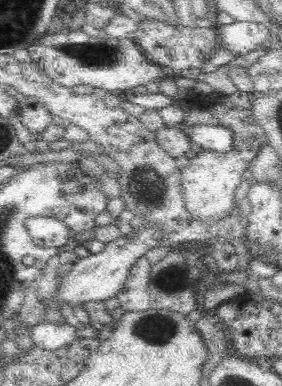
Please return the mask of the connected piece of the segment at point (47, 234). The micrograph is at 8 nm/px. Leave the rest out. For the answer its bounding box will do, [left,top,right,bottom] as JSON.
[27,217,72,249]

